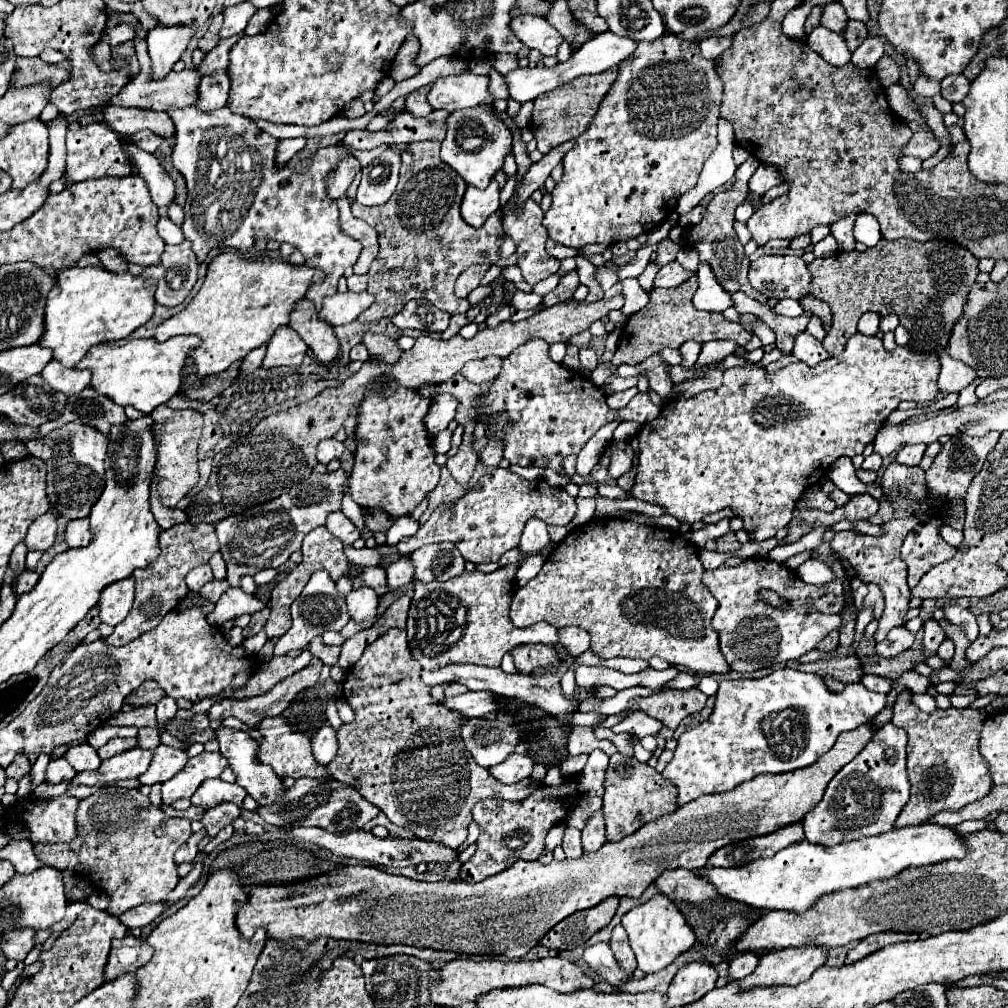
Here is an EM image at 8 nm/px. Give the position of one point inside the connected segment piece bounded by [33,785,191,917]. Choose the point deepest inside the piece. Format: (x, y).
(124, 845)

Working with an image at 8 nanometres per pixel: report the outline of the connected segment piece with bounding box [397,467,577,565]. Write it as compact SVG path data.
M493 469L483 475L473 489L465 493L453 505L443 505L433 511L431 519L419 527L419 531L397 543L397 551L401 555L409 555L421 545L451 541L457 545L461 555L475 565L481 563L497 563L501 555L519 545L525 523L536 517L548 525L565 526L577 513L575 497L571 497L563 487L551 487L545 479L527 481L509 469Z

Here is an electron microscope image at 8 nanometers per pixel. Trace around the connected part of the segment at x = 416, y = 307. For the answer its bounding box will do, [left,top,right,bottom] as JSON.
[391,299,449,333]

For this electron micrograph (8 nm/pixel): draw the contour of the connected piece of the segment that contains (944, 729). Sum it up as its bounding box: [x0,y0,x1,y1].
[893,689,993,827]

